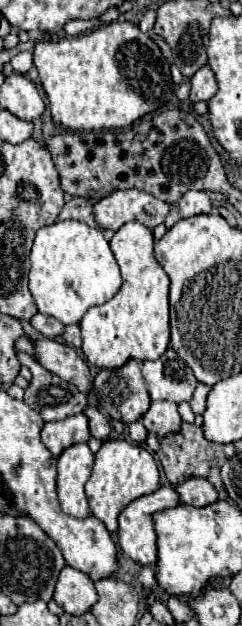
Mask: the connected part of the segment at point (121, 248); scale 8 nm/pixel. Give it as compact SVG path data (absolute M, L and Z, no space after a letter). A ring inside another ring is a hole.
M136 221L126 223L114 233L110 247L122 273L122 287L110 301L90 307L80 319L82 353L86 363L98 369L118 369L128 359L154 361L170 343L170 279L154 259L152 231Z

